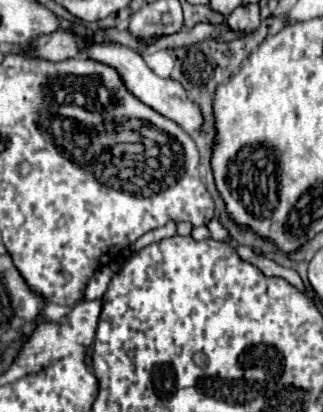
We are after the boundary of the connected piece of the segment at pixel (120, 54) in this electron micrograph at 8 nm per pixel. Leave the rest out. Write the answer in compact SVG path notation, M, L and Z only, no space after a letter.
M104 42L104 44L92 44L86 52L90 54L90 58L114 66L114 68L120 72L120 76L124 78L126 88L128 88L140 102L148 104L150 108L154 108L154 110L160 112L162 116L174 120L174 122L176 122L178 126L182 126L190 136L198 136L198 134L200 134L200 130L202 130L202 126L204 126L204 118L202 118L202 112L200 112L198 104L194 104L194 102L186 96L186 92L184 92L184 88L182 88L180 82L176 82L176 80L172 80L172 78L160 78L160 76L156 76L156 74L146 66L146 62L142 60L142 56L140 56L136 50L126 48L126 46L120 46L120 44L108 44L108 42Z

